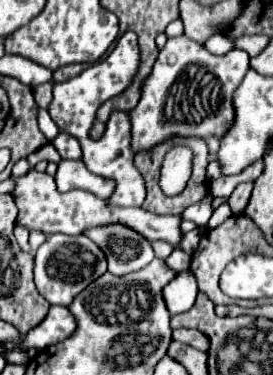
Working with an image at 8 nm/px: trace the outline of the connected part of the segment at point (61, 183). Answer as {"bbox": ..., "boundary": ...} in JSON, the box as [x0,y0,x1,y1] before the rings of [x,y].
{"bbox":[55,159,115,197],"boundary":[[[63,159],[59,163],[55,181],[57,181],[59,191],[65,191],[65,189],[95,189],[93,193],[101,195],[101,197],[109,197],[113,187],[115,187],[111,183],[111,179],[105,179],[101,175],[93,175],[81,159],[79,161]]]}

